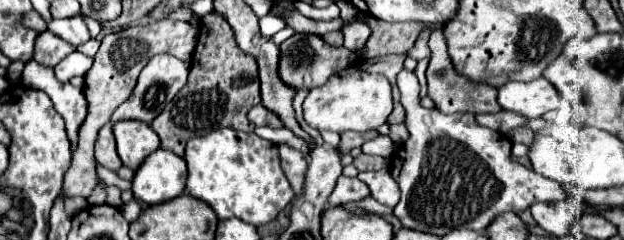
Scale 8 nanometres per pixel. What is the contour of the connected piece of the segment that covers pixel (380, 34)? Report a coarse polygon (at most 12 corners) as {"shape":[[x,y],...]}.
{"shape":[[365,16],[371,36],[359,58],[407,54],[425,22]]}

